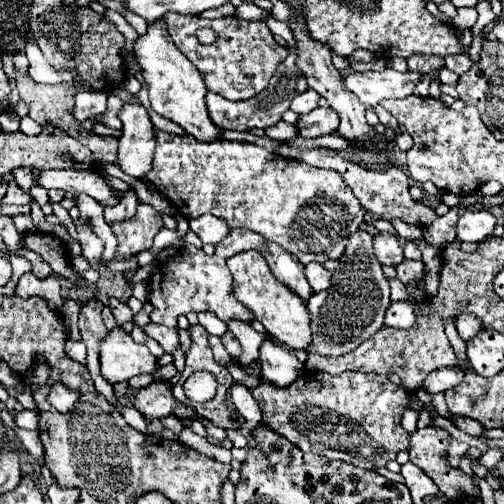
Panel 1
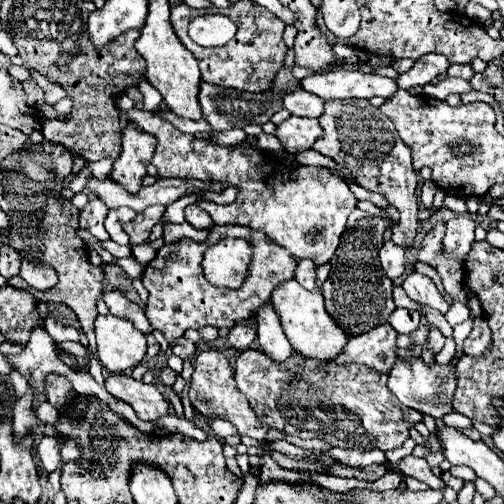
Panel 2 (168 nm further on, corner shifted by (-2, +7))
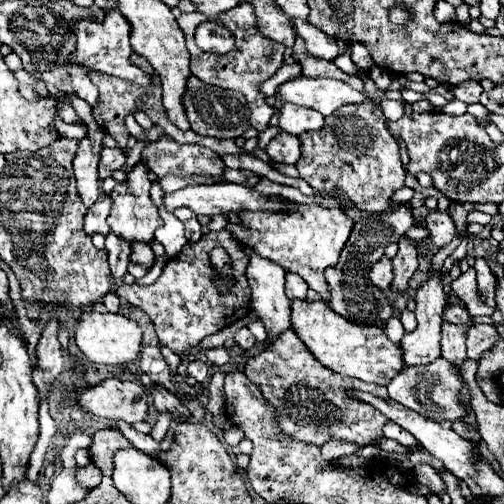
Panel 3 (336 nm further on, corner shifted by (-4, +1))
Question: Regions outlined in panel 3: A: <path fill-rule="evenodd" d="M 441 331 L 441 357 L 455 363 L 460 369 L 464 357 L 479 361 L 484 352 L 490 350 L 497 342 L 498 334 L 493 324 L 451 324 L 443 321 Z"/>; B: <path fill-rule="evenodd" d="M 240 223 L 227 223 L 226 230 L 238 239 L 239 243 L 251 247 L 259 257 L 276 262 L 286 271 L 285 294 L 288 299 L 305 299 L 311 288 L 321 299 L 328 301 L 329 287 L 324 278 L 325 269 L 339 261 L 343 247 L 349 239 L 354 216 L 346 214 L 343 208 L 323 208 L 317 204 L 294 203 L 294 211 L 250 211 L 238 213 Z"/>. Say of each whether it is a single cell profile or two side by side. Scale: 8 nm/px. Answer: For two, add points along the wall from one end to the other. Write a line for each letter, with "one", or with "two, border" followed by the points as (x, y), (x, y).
A: two, border (470, 326), (466, 330), (465, 353), (467, 356)
B: two, border (286, 273), (289, 271), (297, 273), (309, 287)

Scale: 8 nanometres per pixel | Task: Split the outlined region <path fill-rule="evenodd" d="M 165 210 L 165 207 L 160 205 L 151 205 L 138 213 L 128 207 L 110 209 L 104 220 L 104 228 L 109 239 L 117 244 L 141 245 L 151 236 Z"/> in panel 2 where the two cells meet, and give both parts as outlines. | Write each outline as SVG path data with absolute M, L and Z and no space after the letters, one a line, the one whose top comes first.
M151 205L146 210L138 212L134 220L124 224L131 246L141 245L151 236L154 226L162 219L165 210L165 207L160 205Z
M128 207L110 209L104 220L104 228L109 234L109 239L120 245L129 245L130 239L129 235L125 233L124 224L134 220L137 214L137 212Z

